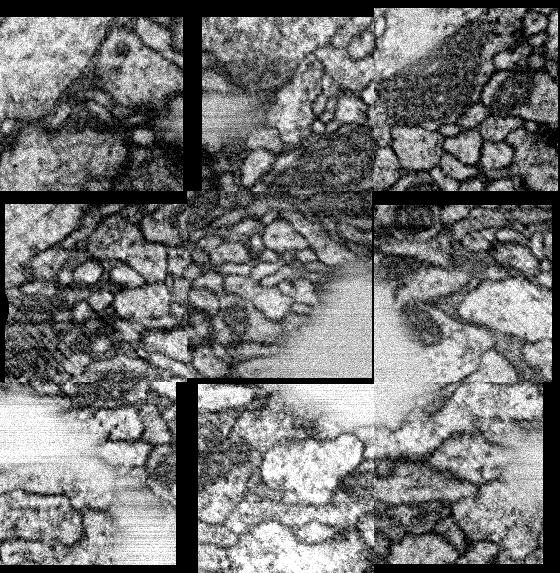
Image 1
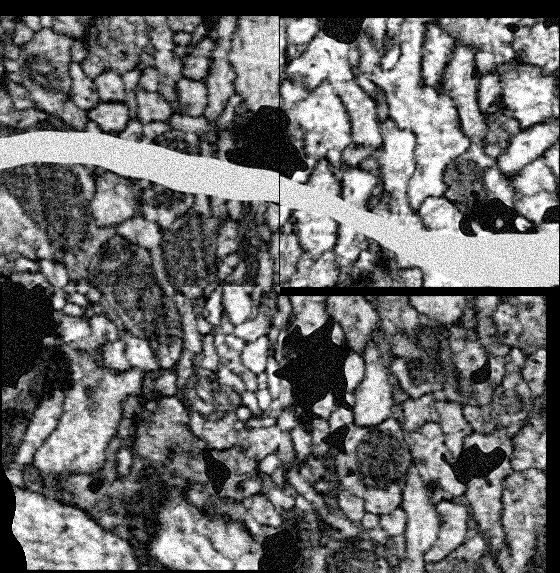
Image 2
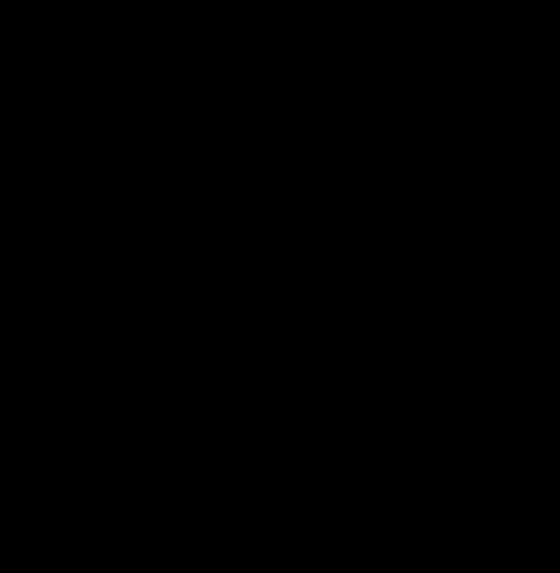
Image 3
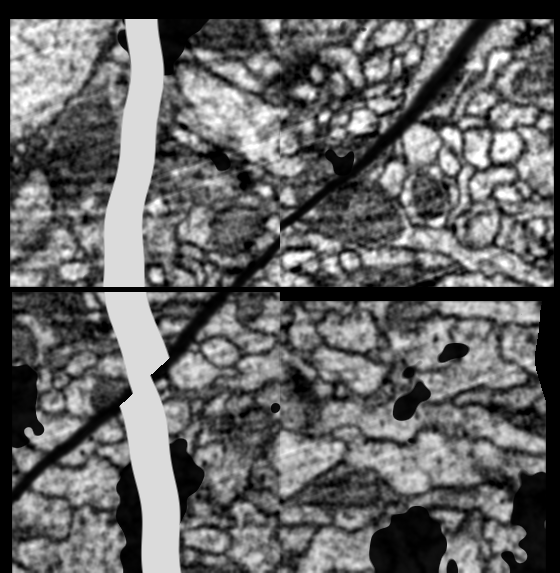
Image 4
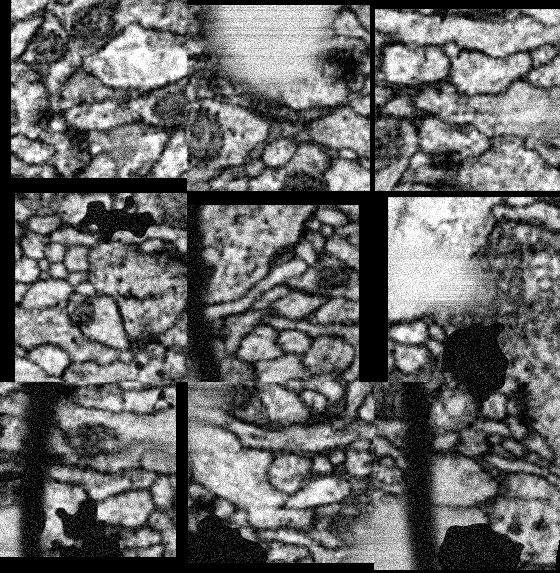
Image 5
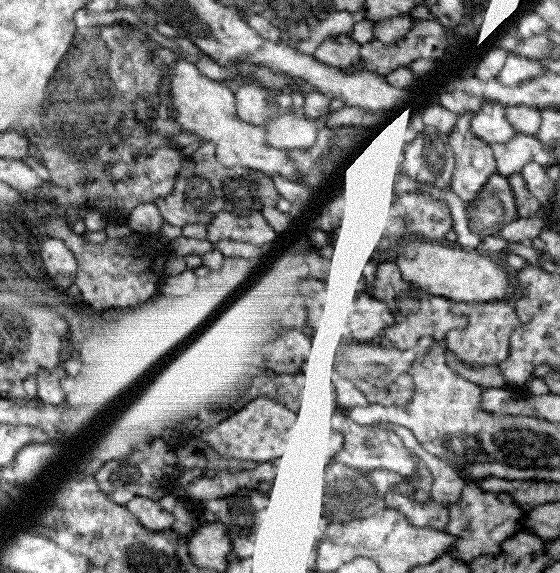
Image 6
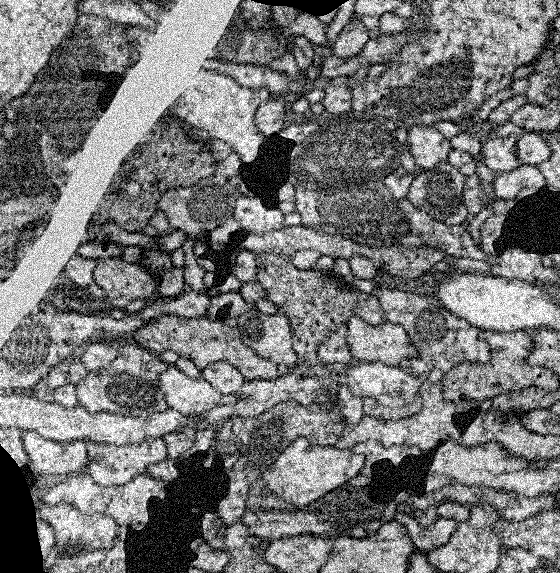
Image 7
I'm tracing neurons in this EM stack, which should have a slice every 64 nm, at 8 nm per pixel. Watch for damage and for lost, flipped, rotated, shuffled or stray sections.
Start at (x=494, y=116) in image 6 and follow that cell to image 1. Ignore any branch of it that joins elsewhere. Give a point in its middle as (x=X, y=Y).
(x=466, y=147)

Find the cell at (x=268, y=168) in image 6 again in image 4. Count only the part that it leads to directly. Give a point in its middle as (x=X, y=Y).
(x=237, y=120)

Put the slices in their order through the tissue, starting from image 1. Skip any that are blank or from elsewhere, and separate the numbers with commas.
1, 2, 4, 7, 5, 6

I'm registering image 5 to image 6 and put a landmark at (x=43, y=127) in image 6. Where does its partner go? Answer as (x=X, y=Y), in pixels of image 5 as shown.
(x=452, y=316)

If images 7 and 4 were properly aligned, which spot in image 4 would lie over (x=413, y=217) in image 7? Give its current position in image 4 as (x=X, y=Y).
(x=403, y=216)

